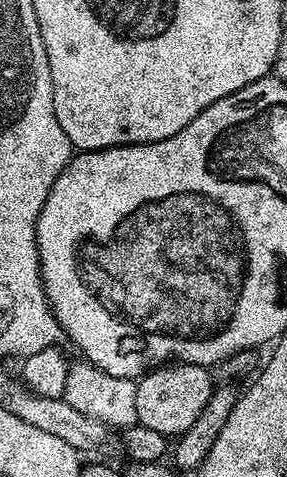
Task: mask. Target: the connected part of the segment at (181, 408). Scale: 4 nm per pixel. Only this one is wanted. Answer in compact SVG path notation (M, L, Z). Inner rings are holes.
M169 362L167 365L151 368L140 376L134 393L134 406L138 409L136 421L146 429L155 429L169 437L178 437L194 421L198 421L198 413L206 409L206 401L210 401L214 380L211 370L193 363Z

